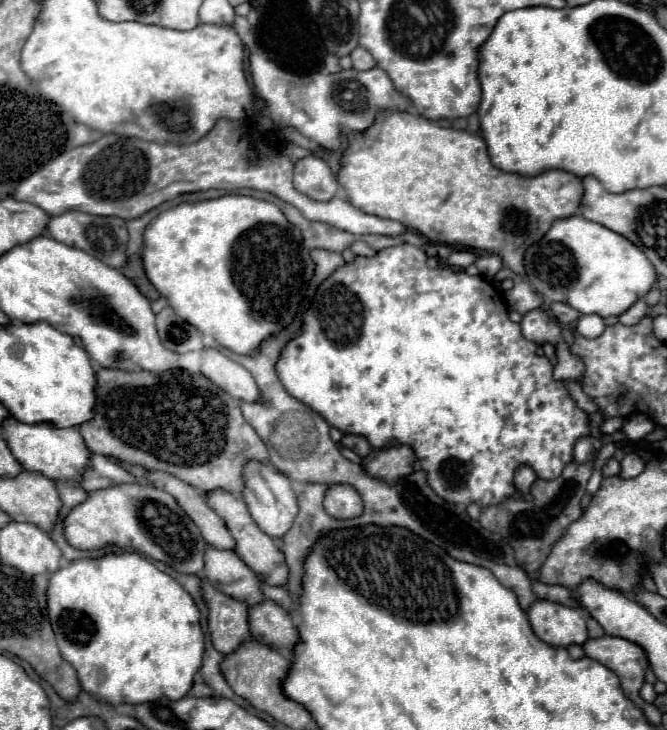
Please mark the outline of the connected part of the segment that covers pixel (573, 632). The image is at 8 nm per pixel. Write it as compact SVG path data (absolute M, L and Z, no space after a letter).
M537 599L529 611L527 611L527 617L529 617L529 623L535 631L535 635L549 643L549 645L555 645L555 647L567 647L567 645L583 645L583 641L587 641L587 623L585 619L581 617L581 613L575 609L575 607L567 607L567 605L561 605L561 603L553 603L553 601L545 601L545 599Z

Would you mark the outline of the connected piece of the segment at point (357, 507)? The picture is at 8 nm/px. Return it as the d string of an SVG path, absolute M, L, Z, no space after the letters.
M345 483L331 485L325 491L323 505L325 505L327 513L331 513L333 517L339 517L339 519L357 517L363 513L363 501L361 501L359 493L351 485L345 485Z

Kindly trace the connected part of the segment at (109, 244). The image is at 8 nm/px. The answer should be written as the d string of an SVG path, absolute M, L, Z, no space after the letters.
M65 211L61 215L49 217L47 233L65 245L75 245L75 247L91 253L93 257L97 257L99 261L103 261L111 267L119 269L127 261L125 247L127 247L129 235L125 229L125 221L121 217L99 217L99 215L89 215L89 213L81 213L81 211Z

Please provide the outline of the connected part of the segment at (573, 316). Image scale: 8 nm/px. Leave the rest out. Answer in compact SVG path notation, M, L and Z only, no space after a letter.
M551 303L549 311L561 325L571 325L581 317L581 313L577 309L573 309L571 305L567 305L567 303Z

